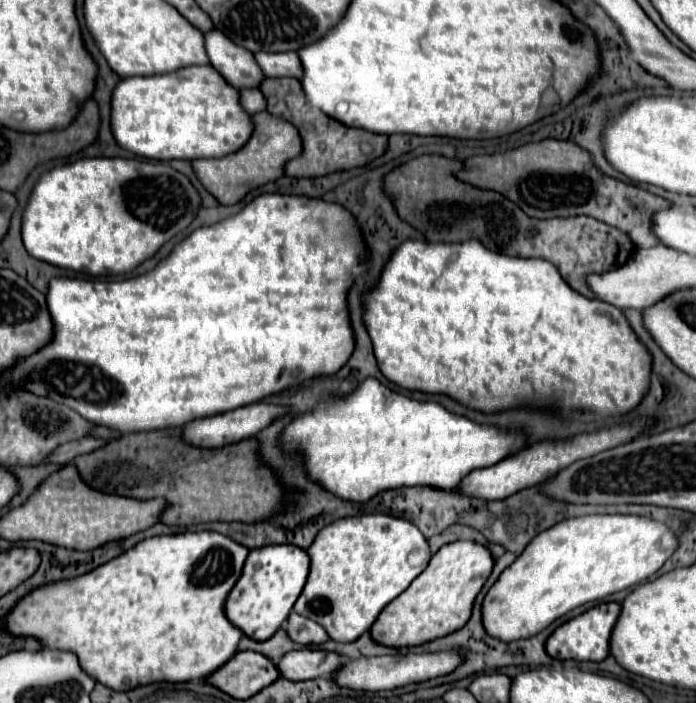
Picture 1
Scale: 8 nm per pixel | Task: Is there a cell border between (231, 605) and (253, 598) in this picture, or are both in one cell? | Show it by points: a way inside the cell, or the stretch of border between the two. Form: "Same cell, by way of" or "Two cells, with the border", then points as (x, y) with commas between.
Same cell, by way of (242, 605)

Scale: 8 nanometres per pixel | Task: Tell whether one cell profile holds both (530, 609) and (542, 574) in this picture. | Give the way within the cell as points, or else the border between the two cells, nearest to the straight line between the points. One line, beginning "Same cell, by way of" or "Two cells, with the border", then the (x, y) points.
Same cell, by way of (526, 607)

